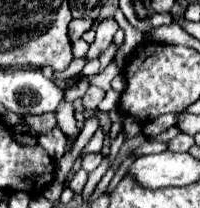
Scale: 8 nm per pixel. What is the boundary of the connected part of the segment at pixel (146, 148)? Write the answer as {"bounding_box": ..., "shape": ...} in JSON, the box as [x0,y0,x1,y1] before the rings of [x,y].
{"bounding_box":[130,142,167,157],"shape":[[[144,142],[140,147],[132,151],[130,155],[137,155],[137,157],[141,157],[143,155],[149,154],[157,154],[167,150],[166,143],[159,142]]]}

